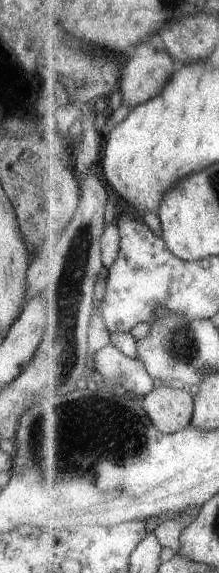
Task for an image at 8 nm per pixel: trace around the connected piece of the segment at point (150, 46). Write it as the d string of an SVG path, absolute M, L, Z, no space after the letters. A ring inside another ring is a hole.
M152 37L148 42L140 44L131 53L129 62L123 72L123 78L119 87L123 94L123 102L130 104L132 108L136 108L153 98L158 98L166 90L170 80L174 78L174 74L176 74L179 66L178 61L164 47L159 37Z

